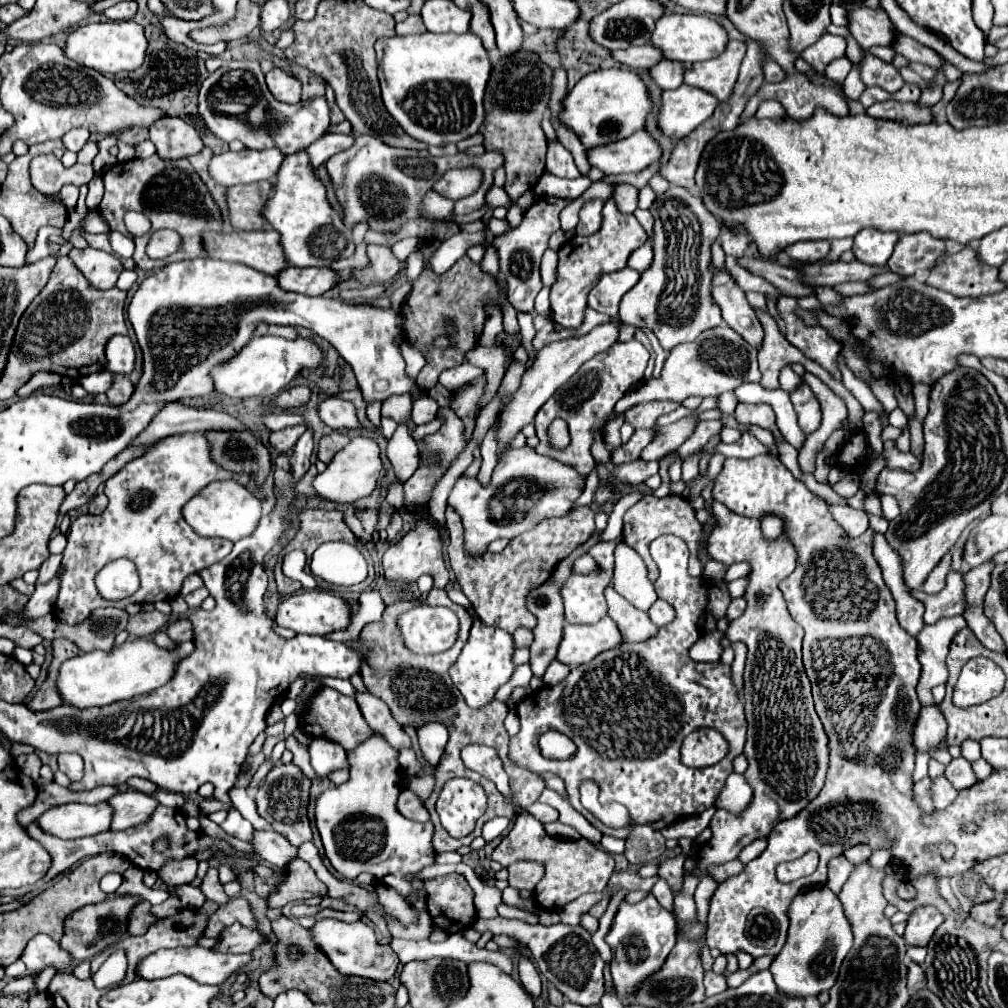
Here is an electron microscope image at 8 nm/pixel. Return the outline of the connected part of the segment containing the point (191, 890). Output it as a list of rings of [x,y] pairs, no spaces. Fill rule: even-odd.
[[[191,884],[189,886],[177,886],[177,888],[173,888],[173,892],[181,900],[181,906],[189,908],[189,910],[199,910],[203,906],[203,902],[205,902],[201,890],[191,886]]]

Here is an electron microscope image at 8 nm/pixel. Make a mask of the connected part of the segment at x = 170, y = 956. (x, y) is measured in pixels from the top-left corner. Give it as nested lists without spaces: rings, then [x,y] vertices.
[[[189,946],[189,948],[163,948],[157,950],[153,954],[149,954],[147,958],[143,958],[143,962],[139,962],[137,966],[137,976],[143,980],[159,980],[159,978],[167,978],[173,974],[187,974],[189,978],[193,978],[199,984],[221,984],[225,982],[233,972],[239,972],[239,968],[243,964],[247,964],[251,960],[251,956],[243,954],[223,954],[223,952],[213,952],[201,946]]]

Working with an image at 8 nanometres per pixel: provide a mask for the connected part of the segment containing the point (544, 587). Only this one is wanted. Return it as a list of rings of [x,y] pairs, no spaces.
[[[595,531],[591,537],[577,549],[575,549],[563,562],[561,566],[557,566],[557,572],[553,576],[553,580],[533,588],[529,594],[527,594],[527,610],[531,610],[531,614],[535,614],[537,618],[537,625],[533,630],[534,640],[531,644],[529,664],[531,664],[531,670],[533,670],[533,676],[537,678],[543,678],[547,666],[553,662],[556,658],[557,648],[561,642],[561,636],[563,636],[563,624],[565,624],[565,618],[563,618],[563,598],[559,598],[559,582],[565,582],[571,574],[573,574],[573,560],[587,554],[594,544],[599,541],[601,532]]]

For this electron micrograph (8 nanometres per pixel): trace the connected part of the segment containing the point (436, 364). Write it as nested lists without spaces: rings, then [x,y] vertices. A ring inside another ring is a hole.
[[[432,240],[422,245],[419,250],[423,254],[424,267],[423,274],[419,280],[413,284],[413,292],[407,298],[407,308],[401,312],[403,316],[403,334],[407,336],[407,342],[415,348],[419,348],[427,360],[427,364],[421,370],[423,378],[417,378],[417,384],[425,384],[427,390],[433,388],[439,380],[439,374],[447,368],[459,366],[465,362],[465,352],[477,344],[481,332],[483,332],[483,300],[497,300],[497,286],[495,280],[487,274],[481,272],[479,264],[471,262],[467,256],[459,258],[455,266],[445,272],[443,276],[435,276],[428,270],[428,261],[433,252],[441,244],[439,240]],[[447,326],[453,326],[455,332],[449,332]],[[447,336],[451,340],[449,346],[437,348],[433,344],[435,338]]]

